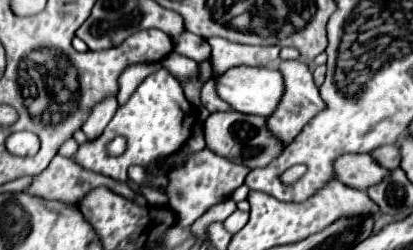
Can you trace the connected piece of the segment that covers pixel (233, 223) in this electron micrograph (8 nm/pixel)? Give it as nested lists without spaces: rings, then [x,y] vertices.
[[[234,211],[234,213],[224,221],[224,227],[226,227],[230,233],[238,233],[238,229],[242,229],[246,223],[248,223],[248,213],[244,213],[244,211]]]

